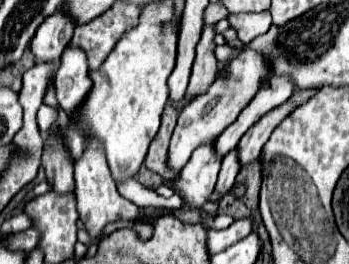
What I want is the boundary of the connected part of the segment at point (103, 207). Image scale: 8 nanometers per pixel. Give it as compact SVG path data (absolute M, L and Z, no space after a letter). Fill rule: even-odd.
M93 141L89 143L87 151L83 153L83 157L75 163L75 197L77 197L77 211L79 211L79 219L85 225L87 235L93 239L95 245L101 243L103 231L109 223L115 221L135 221L139 215L147 215L147 213L159 213L161 215L161 207L139 207L135 203L131 203L129 199L121 197L117 191L117 185L111 177L111 171L107 167L105 155L103 155L103 147Z

